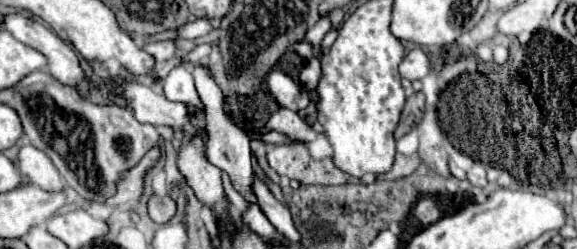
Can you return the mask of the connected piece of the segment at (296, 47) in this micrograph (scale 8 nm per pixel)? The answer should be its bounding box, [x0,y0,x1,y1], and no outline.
[292,37,312,59]

